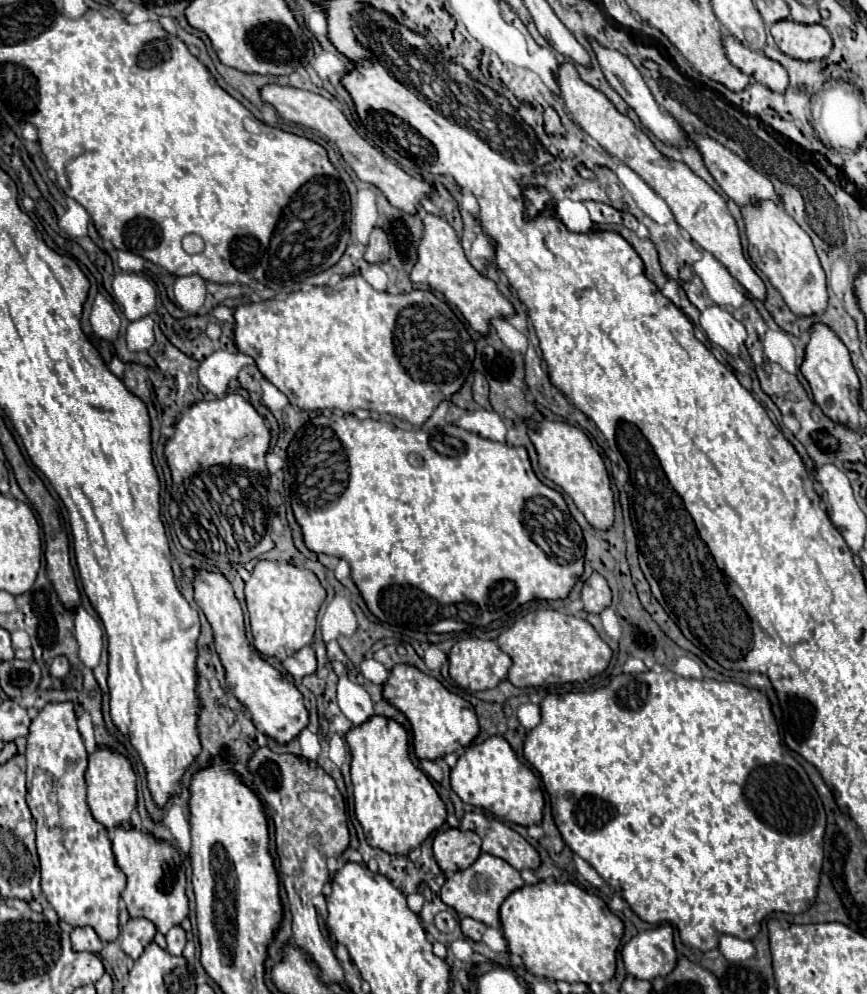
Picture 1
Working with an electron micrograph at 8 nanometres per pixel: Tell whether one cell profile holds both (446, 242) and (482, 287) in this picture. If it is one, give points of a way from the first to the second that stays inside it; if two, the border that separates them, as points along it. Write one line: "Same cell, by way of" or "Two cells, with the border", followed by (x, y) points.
Same cell, by way of (458, 248), (464, 264)

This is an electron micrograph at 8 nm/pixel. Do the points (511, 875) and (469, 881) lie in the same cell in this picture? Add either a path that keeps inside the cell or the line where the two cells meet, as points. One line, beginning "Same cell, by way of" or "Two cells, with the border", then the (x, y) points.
Same cell, by way of (473, 881)

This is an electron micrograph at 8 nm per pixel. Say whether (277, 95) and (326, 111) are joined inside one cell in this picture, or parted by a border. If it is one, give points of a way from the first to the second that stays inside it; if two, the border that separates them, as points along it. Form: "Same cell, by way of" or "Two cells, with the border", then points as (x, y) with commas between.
Same cell, by way of (301, 107)

